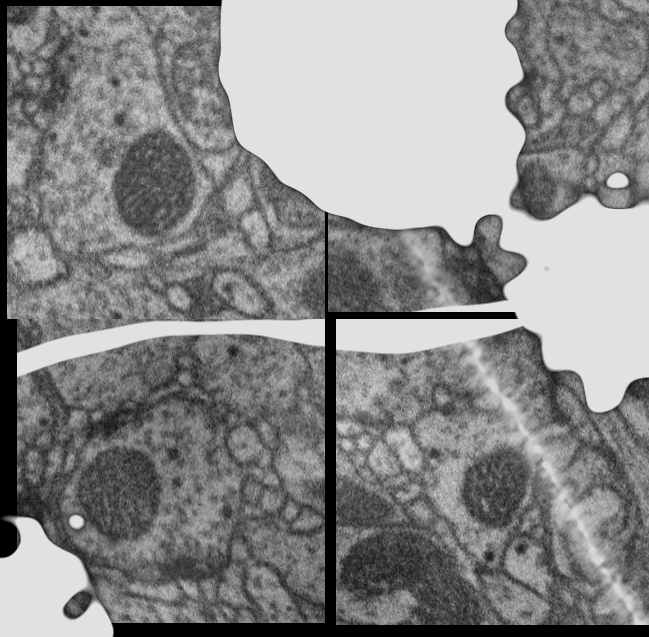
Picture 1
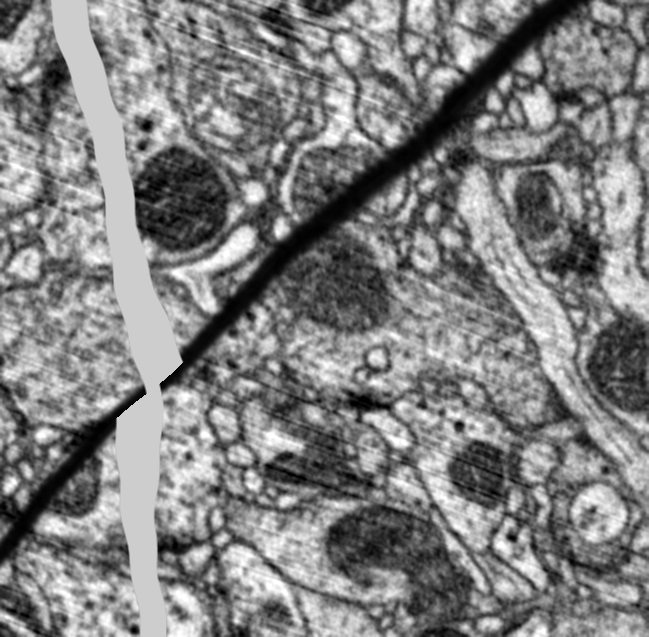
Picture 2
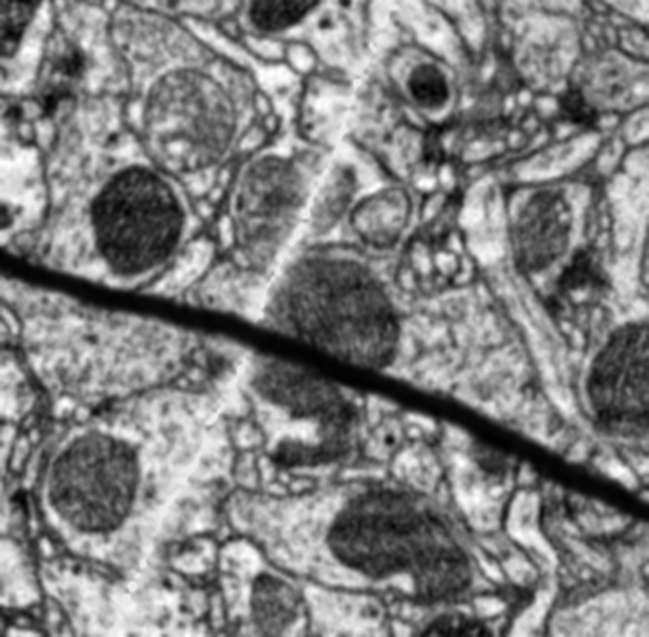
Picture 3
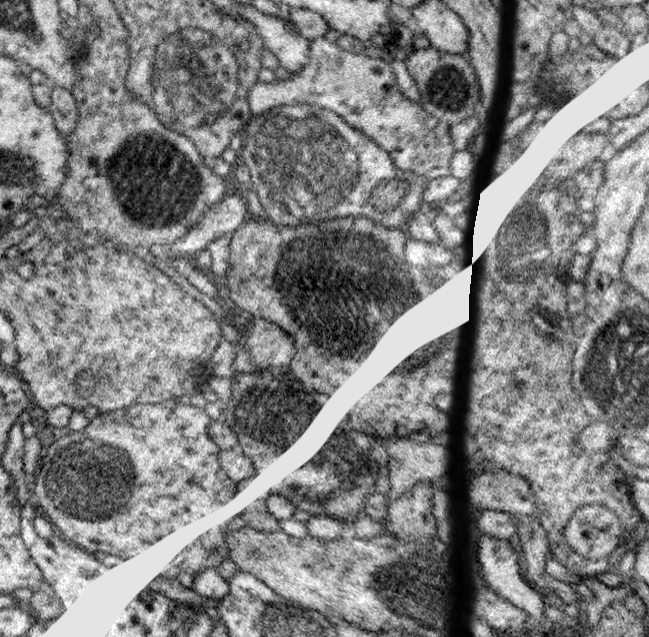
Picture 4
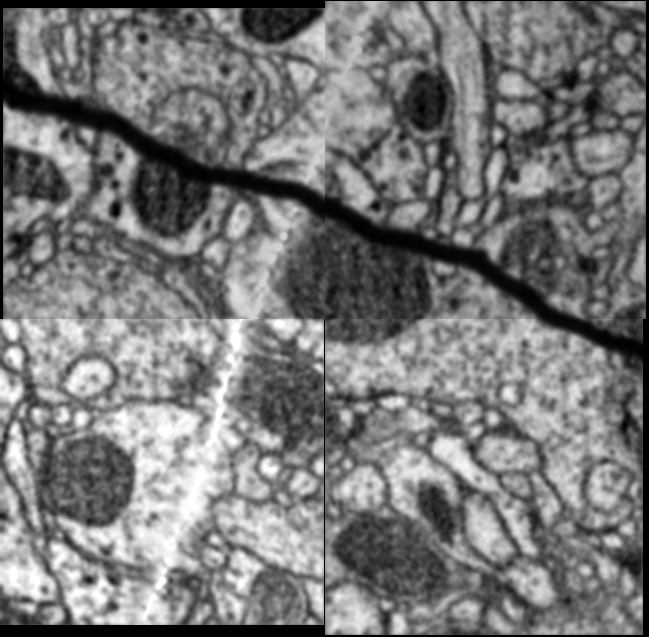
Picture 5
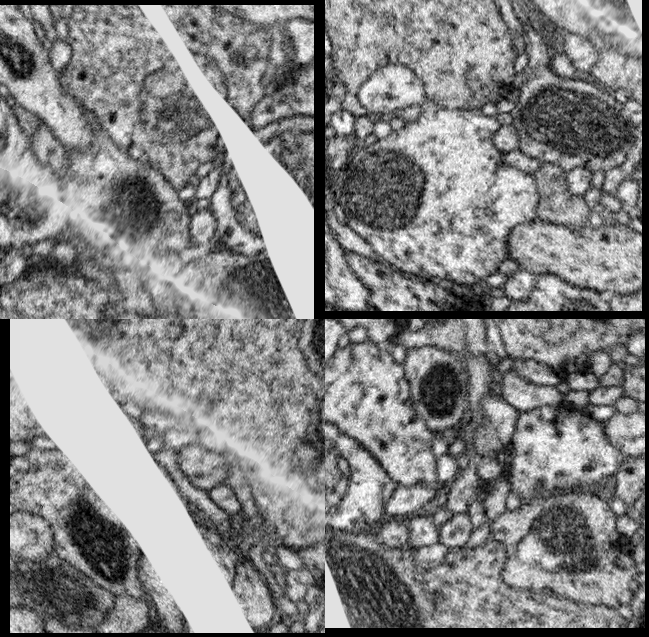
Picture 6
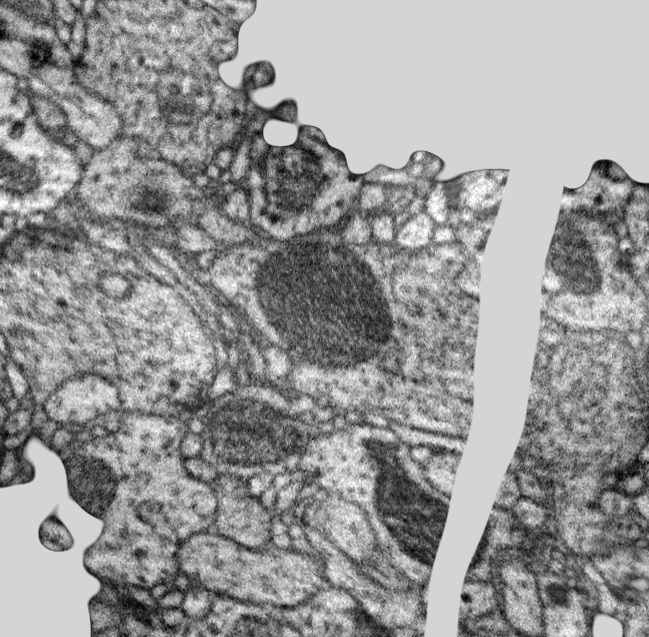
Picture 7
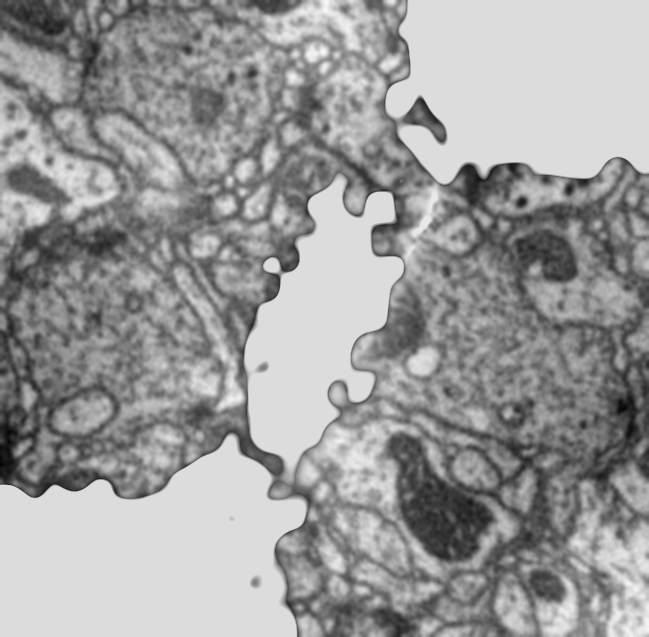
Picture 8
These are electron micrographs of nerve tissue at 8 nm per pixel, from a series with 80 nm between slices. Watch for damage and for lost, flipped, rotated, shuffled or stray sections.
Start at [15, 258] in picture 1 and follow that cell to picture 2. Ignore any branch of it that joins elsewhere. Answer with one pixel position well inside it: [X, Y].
[25, 266]

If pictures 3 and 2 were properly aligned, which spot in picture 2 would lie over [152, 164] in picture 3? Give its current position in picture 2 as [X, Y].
[196, 149]

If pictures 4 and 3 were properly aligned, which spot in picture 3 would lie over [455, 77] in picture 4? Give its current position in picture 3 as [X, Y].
[437, 78]

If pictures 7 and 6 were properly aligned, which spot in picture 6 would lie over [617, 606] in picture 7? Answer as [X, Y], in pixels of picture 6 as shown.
[307, 593]

